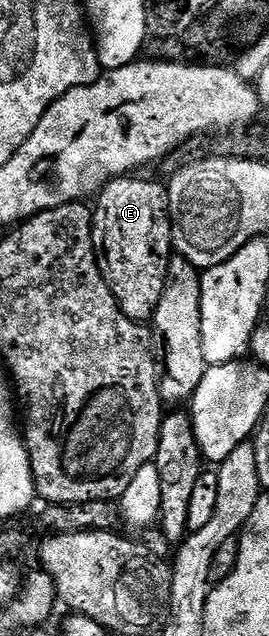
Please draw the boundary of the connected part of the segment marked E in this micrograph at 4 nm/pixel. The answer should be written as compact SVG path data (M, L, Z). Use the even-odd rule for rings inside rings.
M121 177L118 179L111 179L100 192L95 196L94 210L92 211L92 244L96 246L96 253L100 260L100 272L104 278L104 287L110 292L113 299L115 299L120 311L126 313L126 317L135 319L137 321L148 321L154 312L158 309L158 301L162 301L162 289L166 285L166 273L168 272L168 263L172 260L174 248L172 245L172 218L168 216L168 189L162 182L155 183L152 179L132 179L136 177Z

